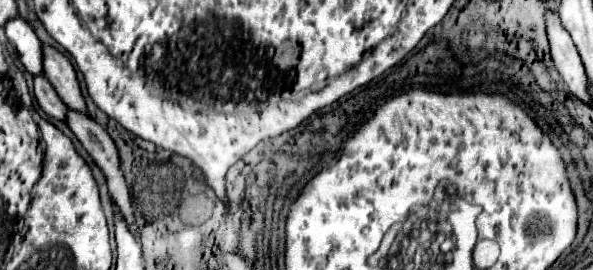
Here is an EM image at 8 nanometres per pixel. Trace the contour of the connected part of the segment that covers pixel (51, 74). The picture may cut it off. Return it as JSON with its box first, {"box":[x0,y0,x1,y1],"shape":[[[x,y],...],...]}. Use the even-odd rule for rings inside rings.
{"box":[42,44,86,112],"shape":[[[48,44],[42,46],[42,54],[44,54],[44,74],[58,92],[58,96],[62,98],[62,102],[74,110],[86,112],[84,98],[80,94],[80,86],[76,80],[76,72],[70,60]]]}

